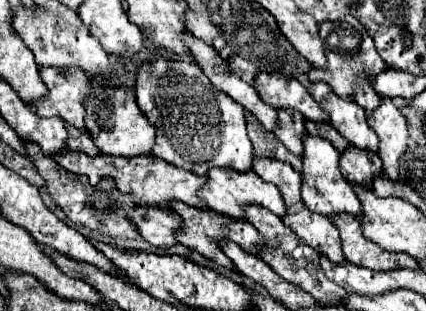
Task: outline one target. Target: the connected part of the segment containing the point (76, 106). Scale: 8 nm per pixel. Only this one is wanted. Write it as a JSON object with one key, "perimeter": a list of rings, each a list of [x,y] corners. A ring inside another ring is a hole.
{"perimeter":[[[39,67],[41,79],[49,89],[49,95],[35,101],[35,111],[41,117],[61,117],[69,125],[77,127],[81,133],[89,135],[85,127],[87,111],[85,97],[91,91],[89,77],[85,73],[75,73],[71,79],[61,77],[61,73],[53,73],[53,69]]]}

